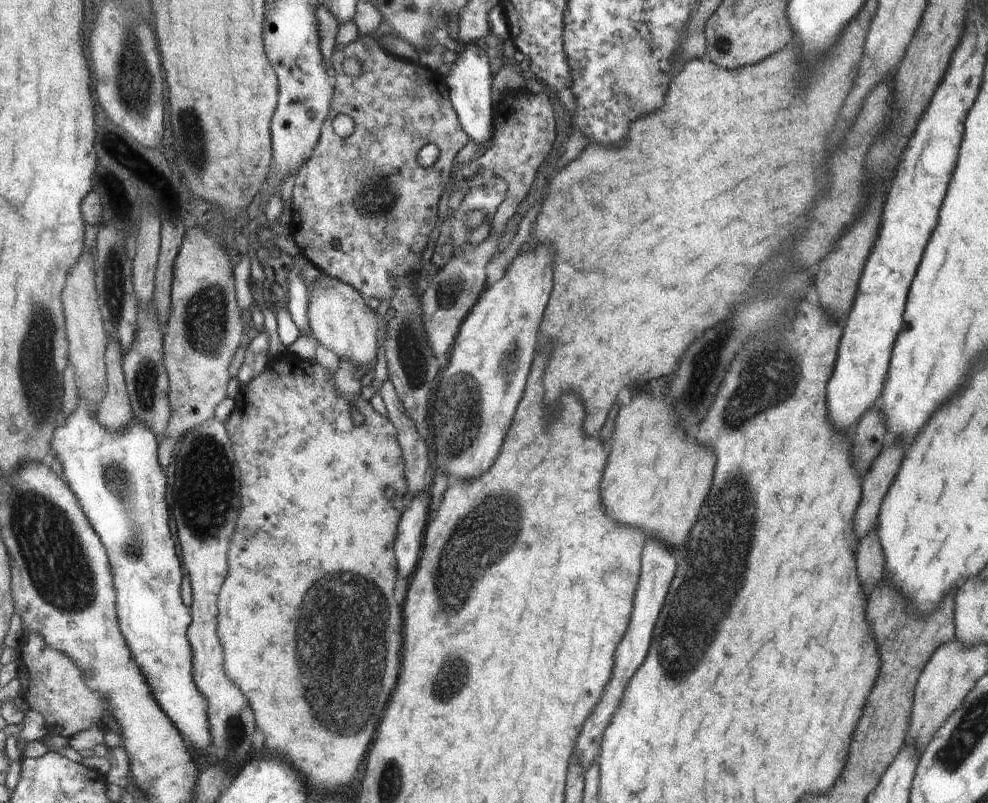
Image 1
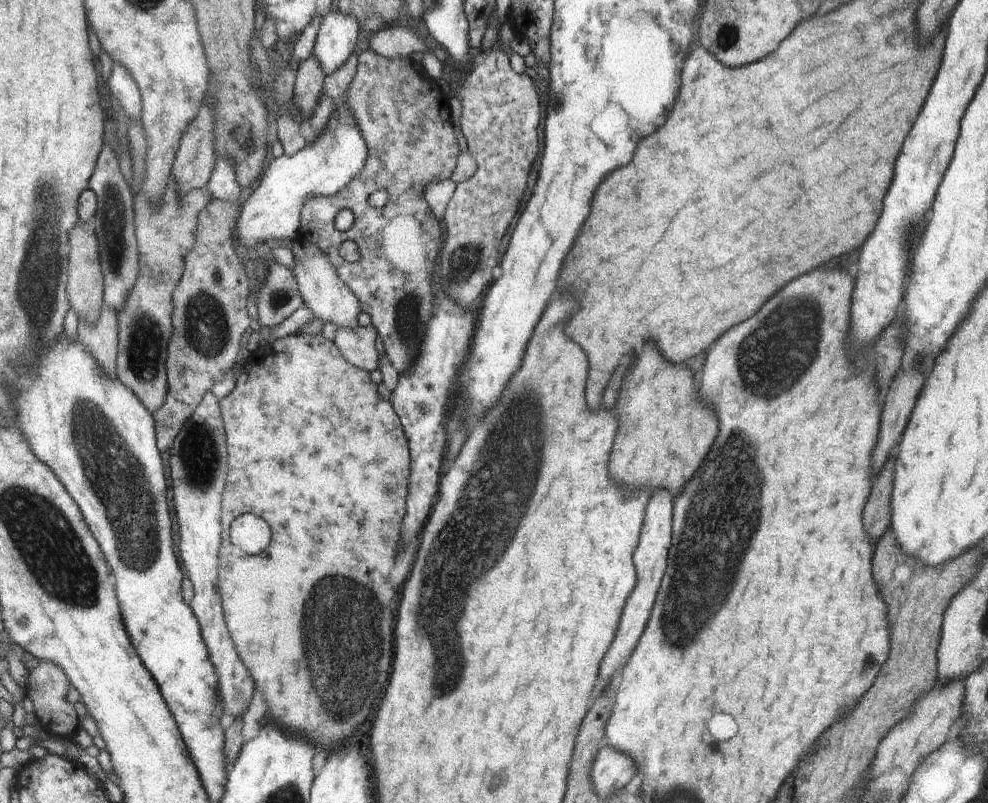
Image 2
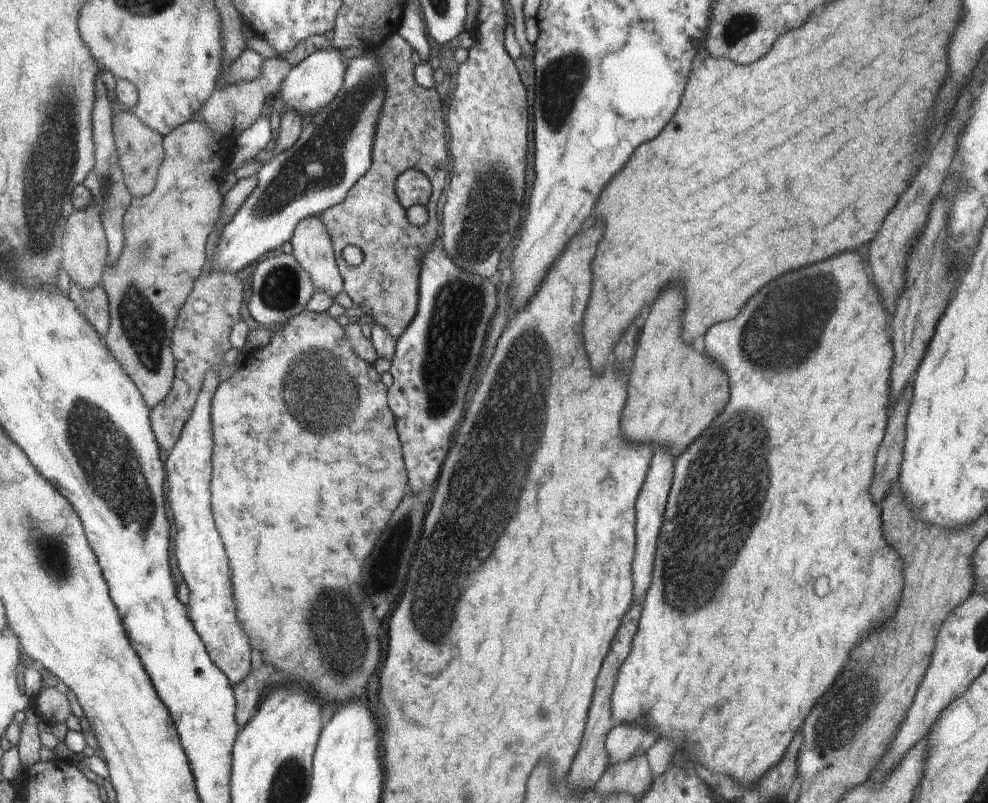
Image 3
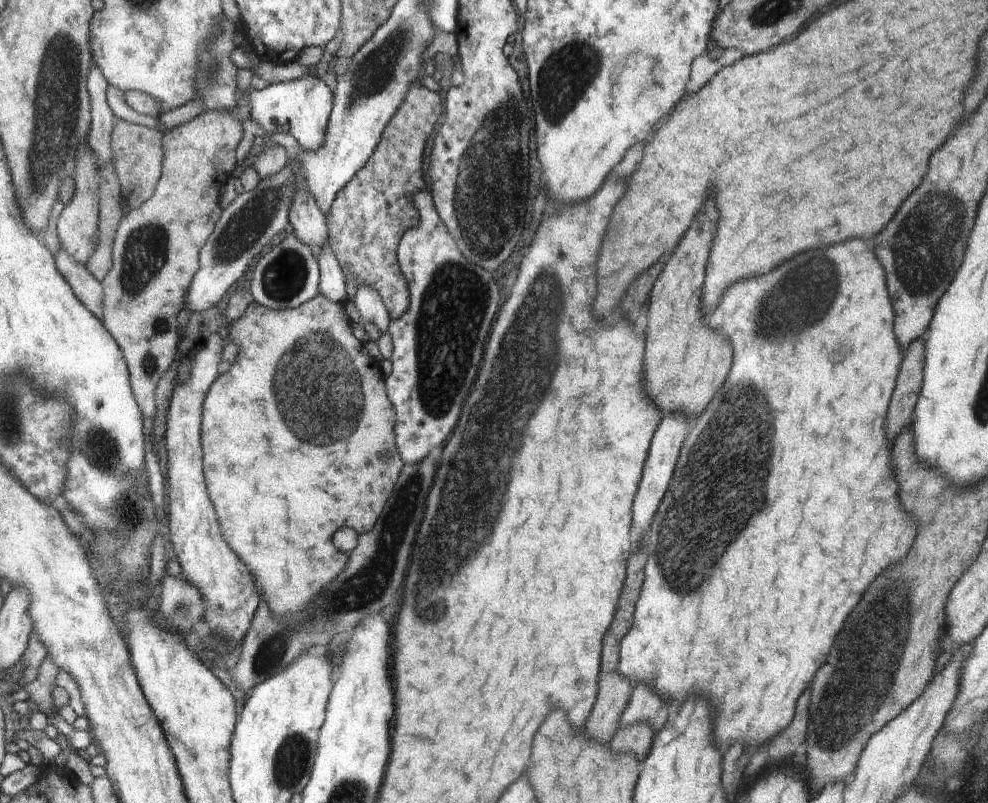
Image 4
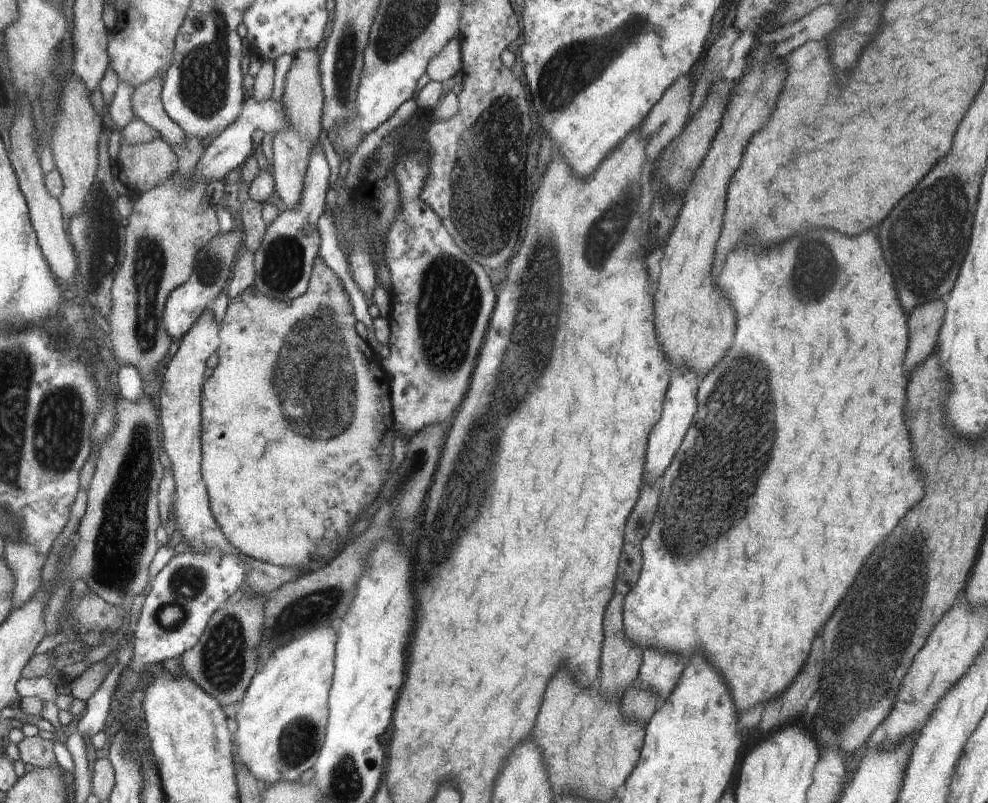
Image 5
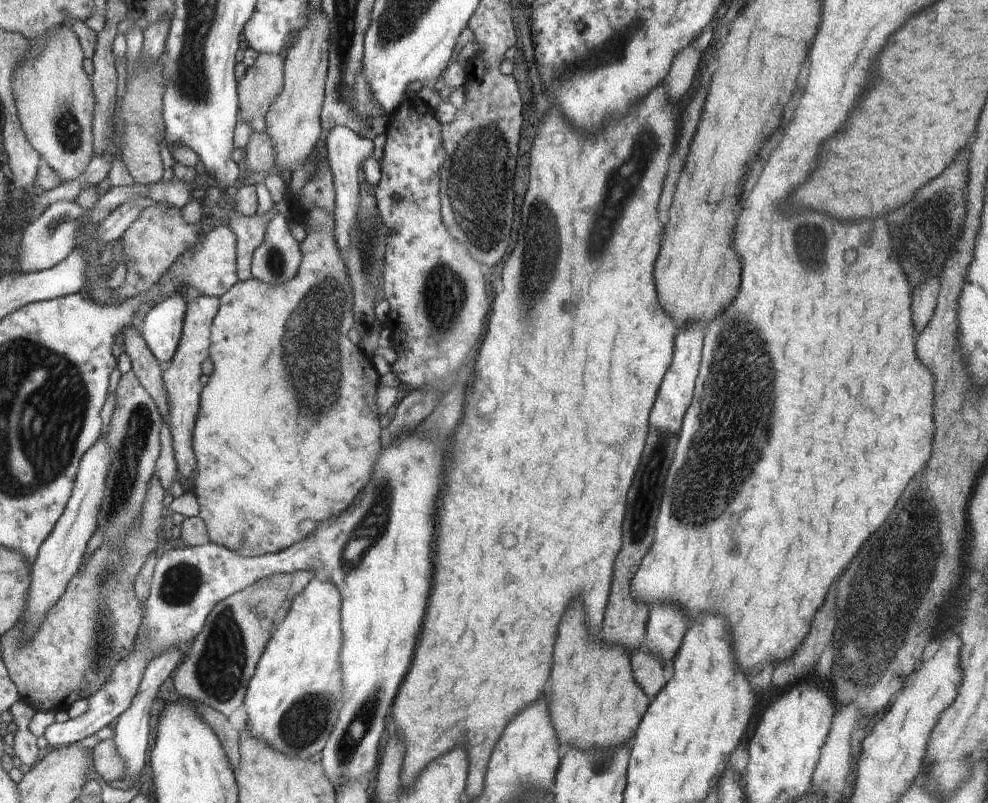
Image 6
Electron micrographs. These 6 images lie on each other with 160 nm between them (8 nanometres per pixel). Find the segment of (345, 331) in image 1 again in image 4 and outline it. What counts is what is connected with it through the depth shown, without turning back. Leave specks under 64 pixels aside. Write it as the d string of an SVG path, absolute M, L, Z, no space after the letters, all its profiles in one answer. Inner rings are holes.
M306 183L301 184L301 191L297 192L297 198L293 200L289 219L296 238L310 245L317 255L316 252L320 252L328 242L329 225Z

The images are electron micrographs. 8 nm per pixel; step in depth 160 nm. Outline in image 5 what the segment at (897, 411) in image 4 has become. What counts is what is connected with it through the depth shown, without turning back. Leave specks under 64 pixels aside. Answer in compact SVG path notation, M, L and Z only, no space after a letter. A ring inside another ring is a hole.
M945 297L914 307L908 318L909 343L904 368L907 374L934 348L945 313Z

